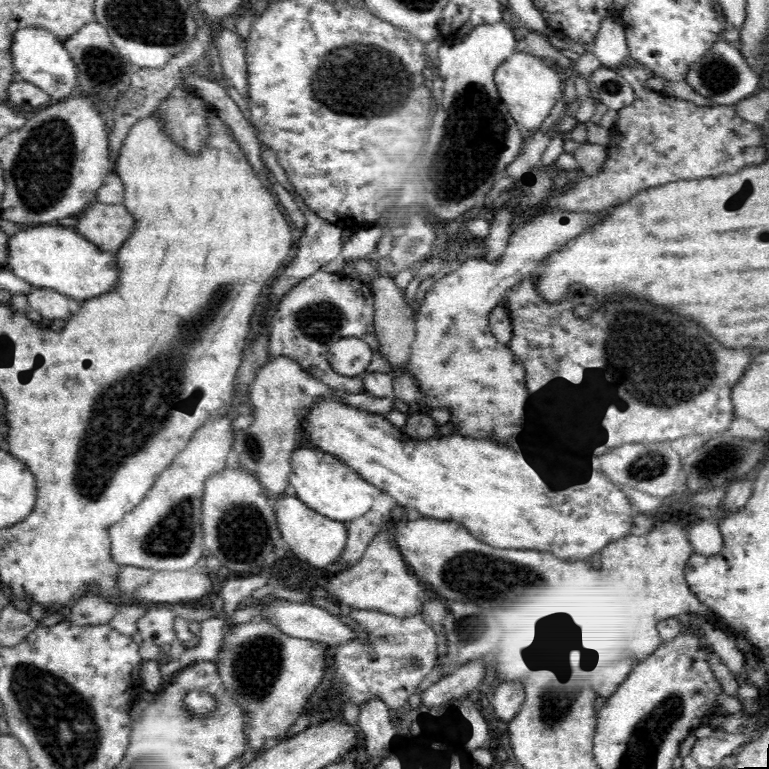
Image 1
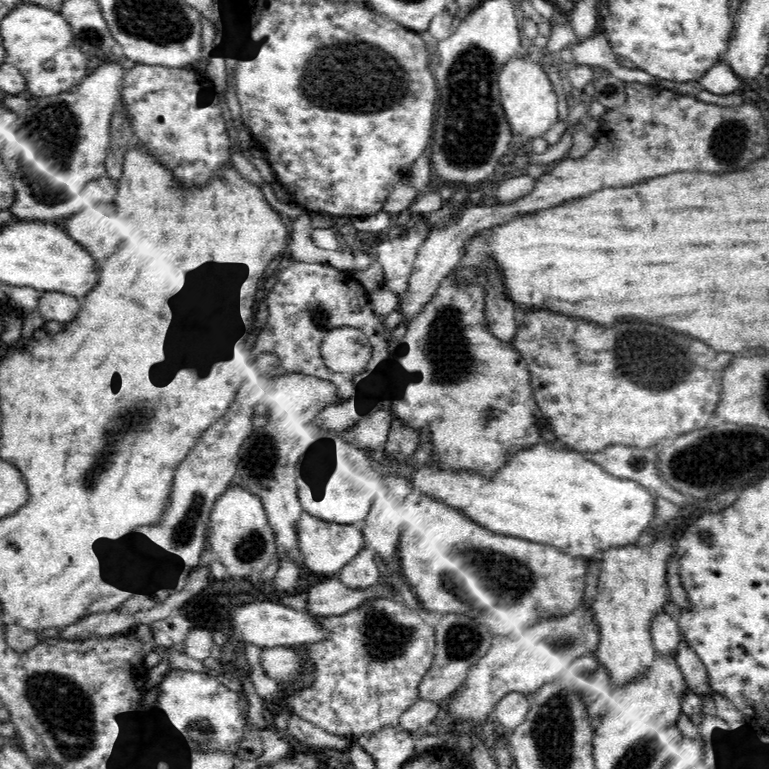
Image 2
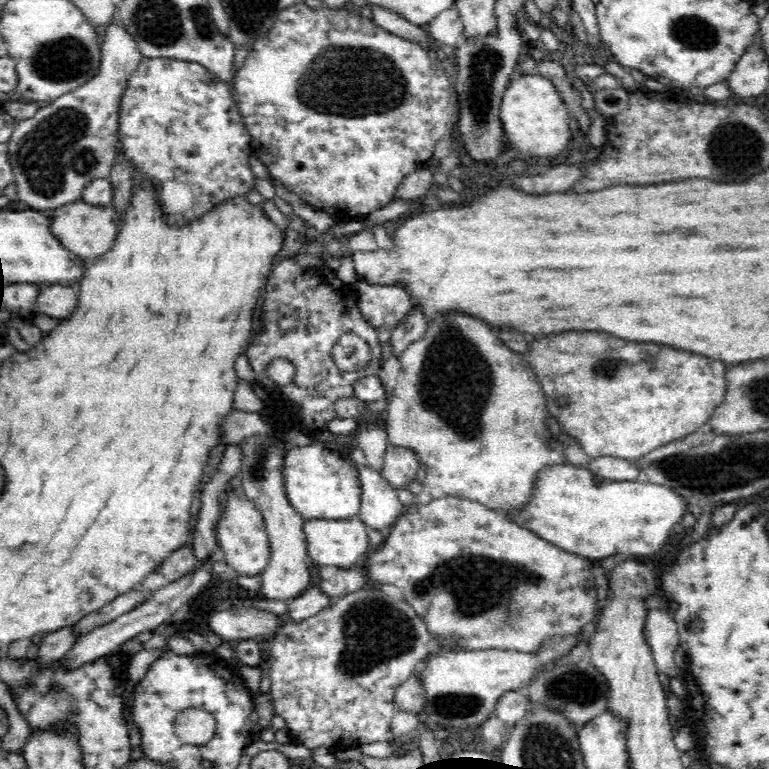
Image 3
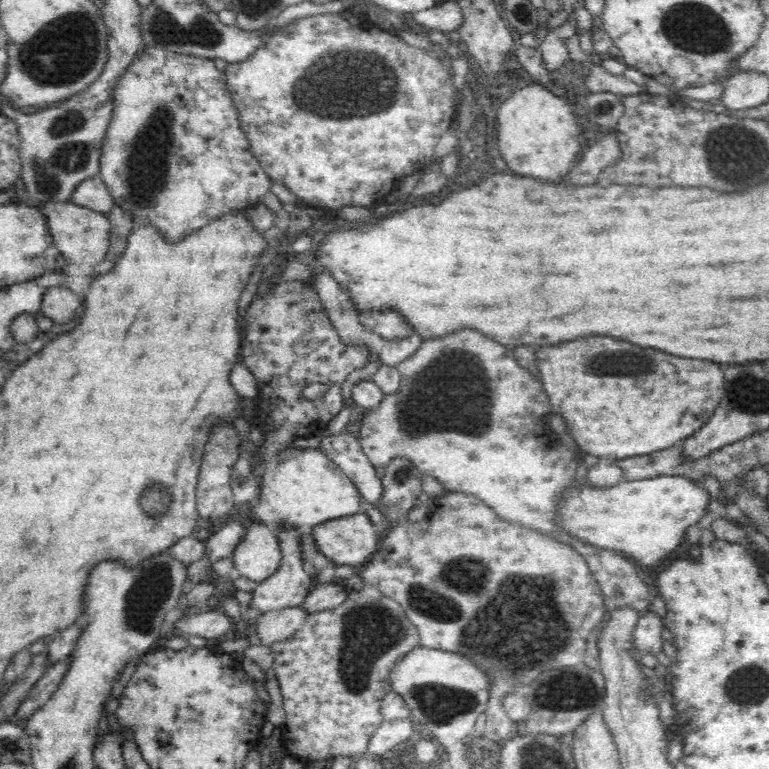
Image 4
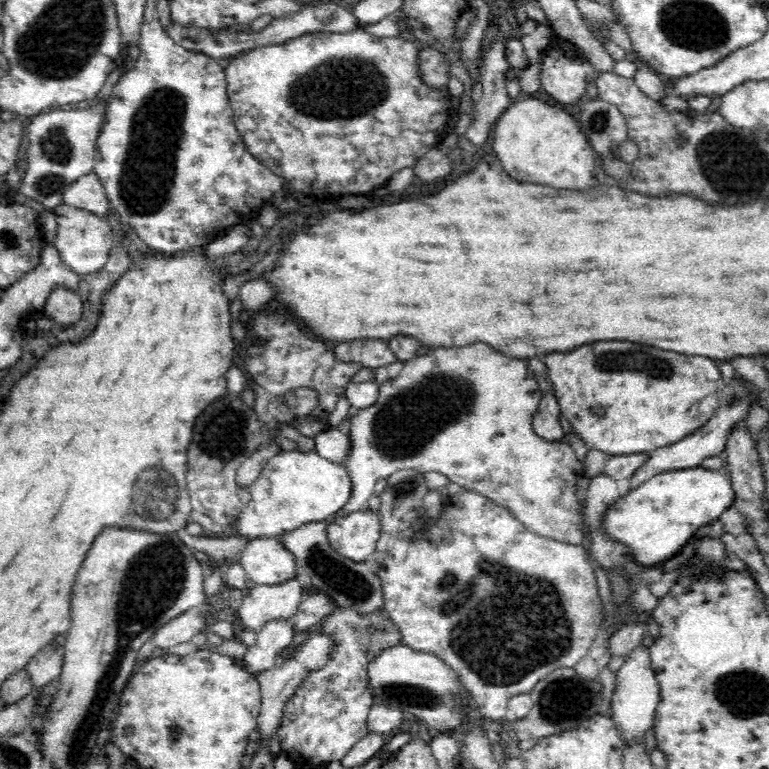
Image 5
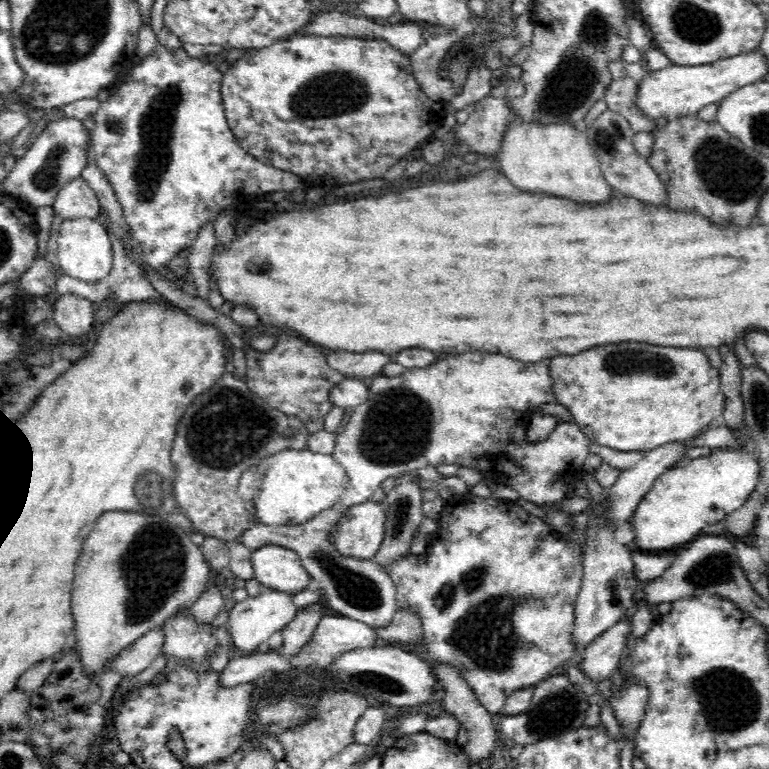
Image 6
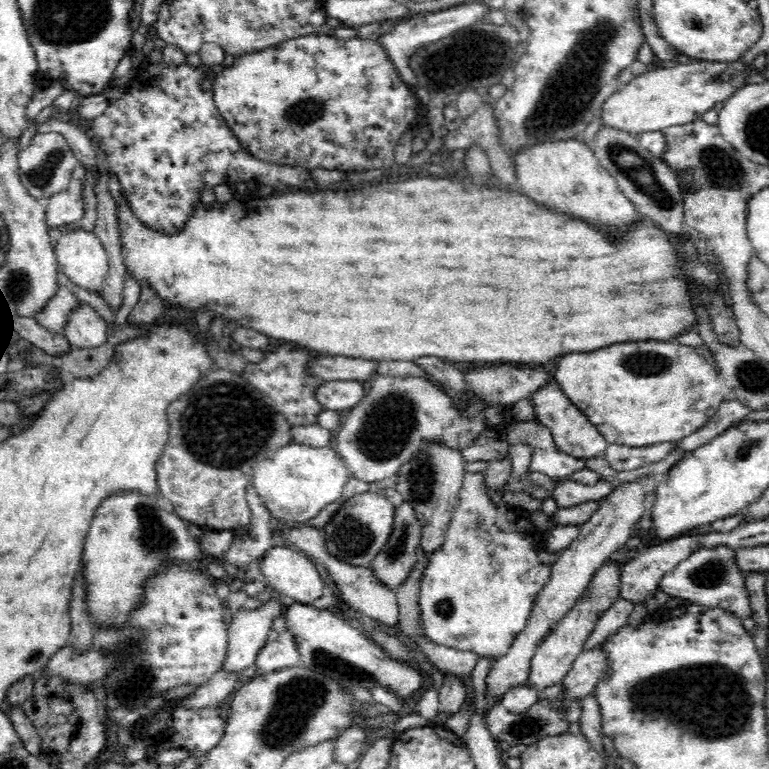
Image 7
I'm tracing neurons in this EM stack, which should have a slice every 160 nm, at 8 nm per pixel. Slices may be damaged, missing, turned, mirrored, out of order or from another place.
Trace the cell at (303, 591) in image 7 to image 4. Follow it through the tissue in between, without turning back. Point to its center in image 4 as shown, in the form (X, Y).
(259, 555)

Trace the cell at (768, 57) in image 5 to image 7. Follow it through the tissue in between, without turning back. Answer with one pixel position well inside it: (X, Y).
(679, 94)

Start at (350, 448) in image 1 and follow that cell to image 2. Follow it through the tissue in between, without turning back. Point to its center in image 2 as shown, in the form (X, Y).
(561, 498)

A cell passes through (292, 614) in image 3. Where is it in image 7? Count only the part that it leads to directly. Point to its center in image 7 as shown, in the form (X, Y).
(223, 683)

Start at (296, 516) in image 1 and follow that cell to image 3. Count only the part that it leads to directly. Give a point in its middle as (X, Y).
(330, 543)

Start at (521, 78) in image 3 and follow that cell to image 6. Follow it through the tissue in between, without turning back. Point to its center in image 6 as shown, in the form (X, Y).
(556, 159)

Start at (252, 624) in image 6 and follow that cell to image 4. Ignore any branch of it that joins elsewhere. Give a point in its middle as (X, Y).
(288, 587)

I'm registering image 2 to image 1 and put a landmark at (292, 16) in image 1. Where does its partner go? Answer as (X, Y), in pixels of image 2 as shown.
(288, 12)

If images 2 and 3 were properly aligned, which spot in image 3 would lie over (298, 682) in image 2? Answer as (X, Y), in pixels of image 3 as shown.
(294, 678)

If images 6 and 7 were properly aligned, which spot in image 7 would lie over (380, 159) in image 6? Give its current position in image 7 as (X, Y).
(380, 159)

